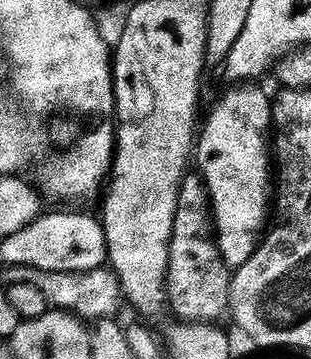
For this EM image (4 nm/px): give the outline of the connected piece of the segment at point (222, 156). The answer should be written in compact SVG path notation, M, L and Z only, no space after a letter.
M235 84L231 93L224 94L211 107L207 117L205 114L196 137L196 169L201 173L210 193L218 250L231 267L243 265L253 255L254 246L260 240L257 229L267 224L268 210L272 205L272 145L268 140L272 133L272 101L269 96L266 98L264 90L254 85L257 84Z

